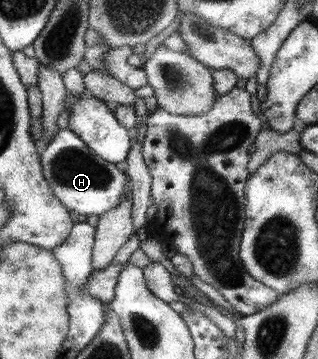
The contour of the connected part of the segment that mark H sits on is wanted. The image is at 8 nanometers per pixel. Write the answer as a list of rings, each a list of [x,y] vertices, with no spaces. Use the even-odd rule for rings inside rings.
[[[59,129],[40,154],[44,179],[53,196],[70,210],[84,216],[99,216],[116,207],[124,197],[129,178],[121,165],[98,157],[72,130]]]

